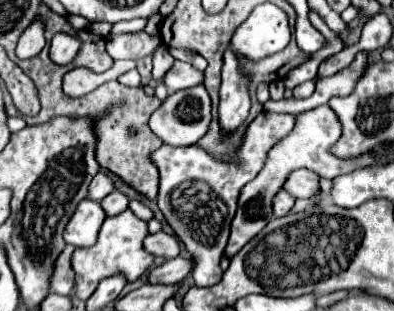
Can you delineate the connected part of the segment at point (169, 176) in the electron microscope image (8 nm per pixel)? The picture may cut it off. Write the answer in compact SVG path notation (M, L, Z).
M271 111L259 113L247 127L245 143L237 155L241 161L239 165L221 163L195 145L189 147L161 145L157 151L153 151L151 161L161 173L157 205L165 215L167 223L171 225L171 229L175 231L175 235L183 241L185 249L189 251L195 263L193 277L197 287L209 287L221 279L223 271L219 267L219 259L229 239L229 227L237 209L241 187L245 187L245 183L257 177L261 167L265 165L269 149L285 135L289 135L293 125L295 125L293 115L279 115Z

